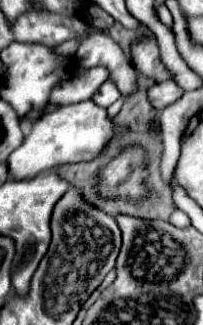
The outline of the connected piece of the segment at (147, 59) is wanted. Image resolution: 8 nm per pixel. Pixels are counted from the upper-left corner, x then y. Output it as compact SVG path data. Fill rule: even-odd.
M141 34L139 40L133 44L133 62L141 74L151 76L157 82L171 78L171 74L163 68L161 60L159 60L157 42L149 34Z

